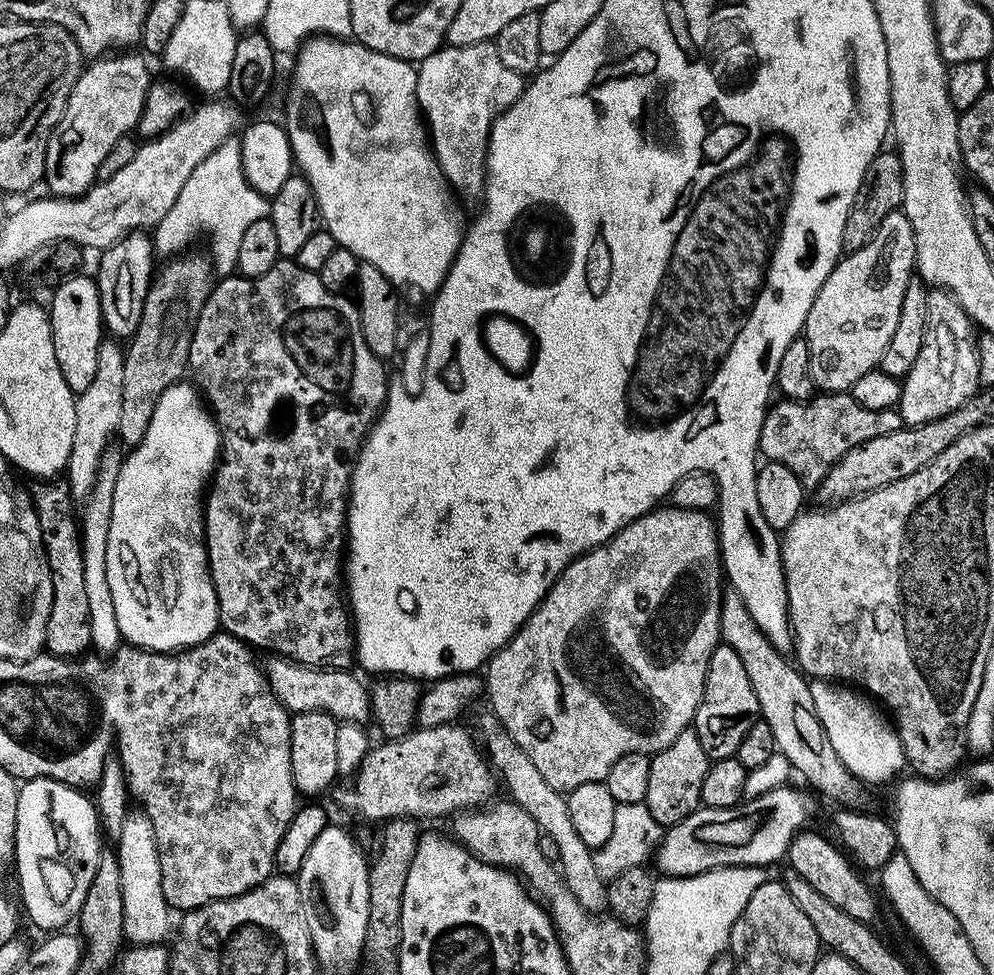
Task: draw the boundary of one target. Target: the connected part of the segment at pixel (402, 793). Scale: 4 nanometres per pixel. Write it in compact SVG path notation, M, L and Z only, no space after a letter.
M453 723L439 724L436 728L420 726L409 732L403 740L387 739L378 746L373 745L363 756L358 771L353 775L352 786L339 783L333 787L330 796L333 796L340 807L368 820L392 820L395 816L448 818L464 809L475 809L478 804L476 795L484 796L488 792L488 784L484 779L490 773L490 768L481 749L476 749L471 734L458 726Z

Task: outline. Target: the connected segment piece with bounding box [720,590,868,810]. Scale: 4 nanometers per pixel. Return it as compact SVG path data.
M731 590L725 591L720 603L720 639L738 654L746 669L750 686L754 686L754 694L758 694L760 716L770 726L776 752L787 758L795 771L797 768L804 775L806 783L813 784L822 795L837 800L837 805L845 809L863 809L868 800L866 785L844 765L838 754L834 754L834 746L830 746L814 710L814 698L810 698L810 683L805 673L768 641L758 622L754 622L754 614L746 610L746 602Z

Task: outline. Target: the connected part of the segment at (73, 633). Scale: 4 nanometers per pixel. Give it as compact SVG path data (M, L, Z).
M44 482L36 492L34 507L40 518L40 530L44 534L44 551L48 553L48 565L52 571L52 585L54 586L54 602L50 606L50 618L46 622L46 648L53 656L72 658L79 652L89 651L92 648L90 632L89 603L86 600L85 575L83 574L82 532L78 527L78 516L72 513L74 500L63 483Z

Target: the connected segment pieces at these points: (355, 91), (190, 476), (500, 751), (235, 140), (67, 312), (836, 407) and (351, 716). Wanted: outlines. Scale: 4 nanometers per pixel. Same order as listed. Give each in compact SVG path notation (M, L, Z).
M327 34L309 39L295 53L294 59L296 59L296 69L292 72L292 85L288 88L288 105L284 108L284 116L288 119L286 131L288 140L292 143L295 167L299 169L316 195L316 206L320 210L323 227L336 239L339 247L350 250L361 262L373 264L375 268L382 270L382 274L393 285L413 284L414 287L421 288L428 294L434 294L440 289L440 284L448 273L448 267L454 262L456 251L460 248L462 224L460 228L460 216L456 213L457 193L440 169L440 164L430 147L429 137L426 135L426 124L422 119L420 103L416 97L417 69L407 60L371 52L362 44L345 42L343 39L333 38Z
M184 383L171 384L165 390L162 398L158 400L158 406L154 408L154 418L150 418L150 426L146 428L142 442L135 445L129 451L132 453L128 457L124 456L120 461L120 472L117 475L117 484L114 486L113 514L110 515L109 541L106 542L106 575L107 581L110 582L110 591L114 600L114 611L117 614L118 630L121 637L129 645L169 654L209 640L217 633L220 622L216 591L208 569L208 545L204 542L204 505L206 503L206 489L218 467L222 441L213 413L206 407L201 393L191 383L189 383L190 385Z
M486 712L478 722L480 734L486 744L484 750L489 765L500 772L504 778L507 795L511 801L518 806L525 808L529 812L530 818L537 823L541 833L548 836L556 843L556 852L560 855L558 868L562 873L564 882L567 884L570 894L578 898L578 906L582 906L587 912L593 914L604 914L608 912L608 885L606 881L598 876L594 866L593 849L588 847L586 842L578 834L573 826L568 810L568 801L558 790L538 774L538 768L517 743L510 738L507 731L502 726L500 719L493 713Z
M225 135L225 138L186 178L186 186L178 194L174 206L166 210L166 218L154 228L154 248L164 258L172 258L183 248L188 248L199 236L208 239L208 248L212 251L210 263L221 277L233 275L238 262L238 245L242 243L250 222L265 219L270 212L269 197L263 196L244 174L240 136Z
M77 274L71 280L63 280L51 293L50 315L52 318L52 337L54 338L54 358L58 358L58 366L62 370L62 378L66 378L66 386L77 394L86 390L86 386L94 379L98 369L98 350L102 341L102 317L100 314L100 292L96 289L95 279L91 275Z
M848 392L816 394L803 402L781 399L779 403L773 403L765 411L758 452L765 461L773 460L786 466L786 470L794 470L808 490L815 489L821 478L854 446L905 427L896 408L866 410Z
M277 655L264 664L265 675L272 692L292 714L297 712L329 712L337 721L364 722L369 719L369 689L351 671L334 668L315 668L312 665Z

